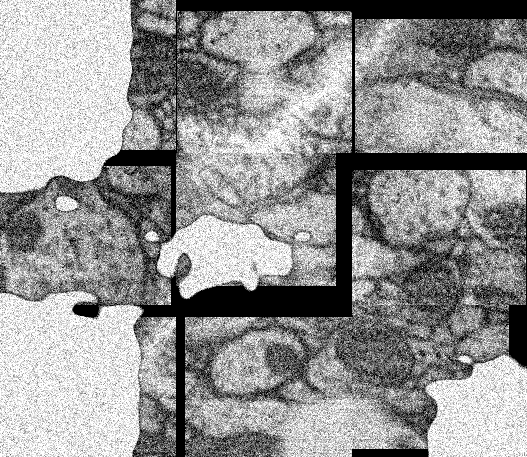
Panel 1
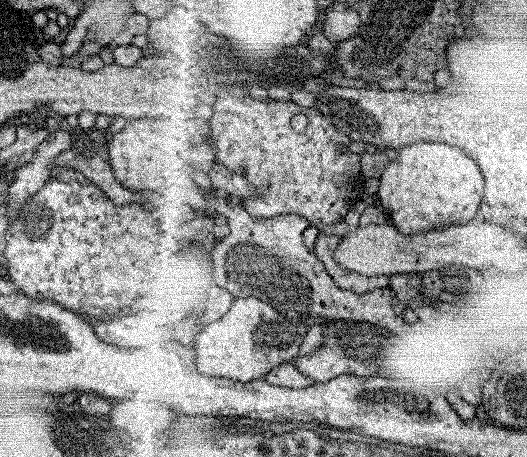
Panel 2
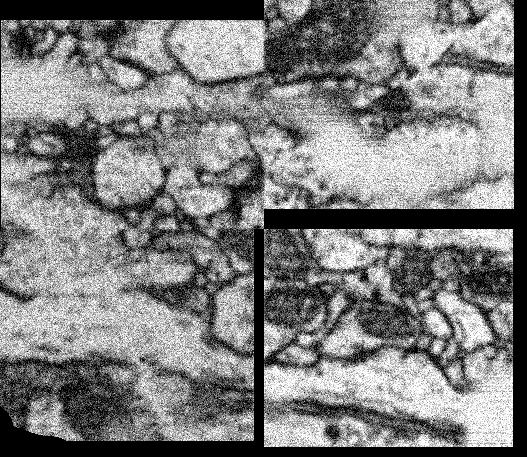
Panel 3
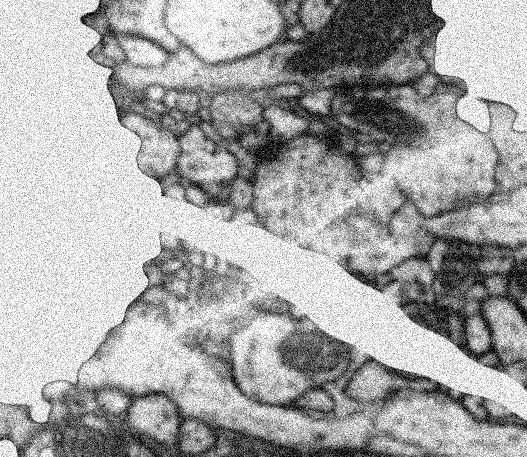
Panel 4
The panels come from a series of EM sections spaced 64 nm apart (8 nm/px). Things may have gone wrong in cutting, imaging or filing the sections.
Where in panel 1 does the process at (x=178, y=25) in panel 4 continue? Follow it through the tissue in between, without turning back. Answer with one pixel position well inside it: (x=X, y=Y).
(x=260, y=34)

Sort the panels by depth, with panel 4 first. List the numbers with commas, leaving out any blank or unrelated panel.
4, 3, 2, 1

